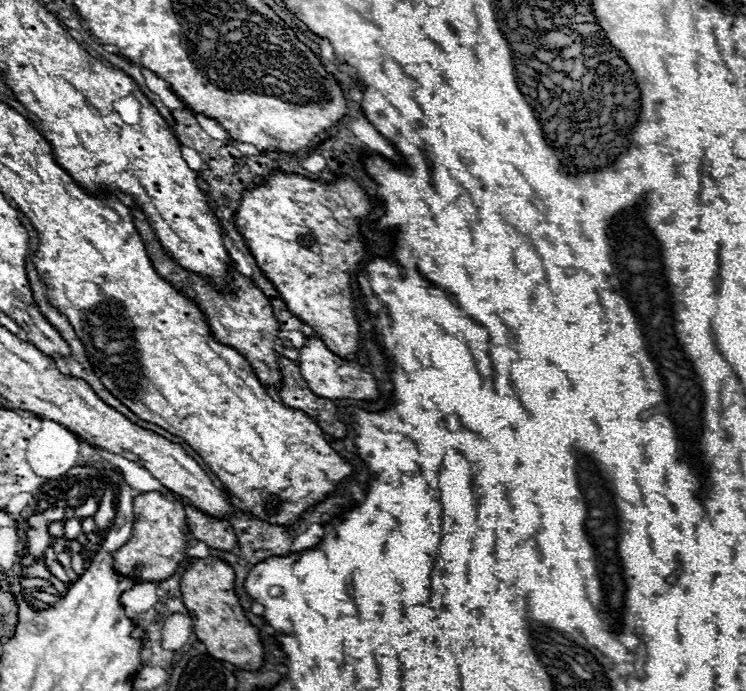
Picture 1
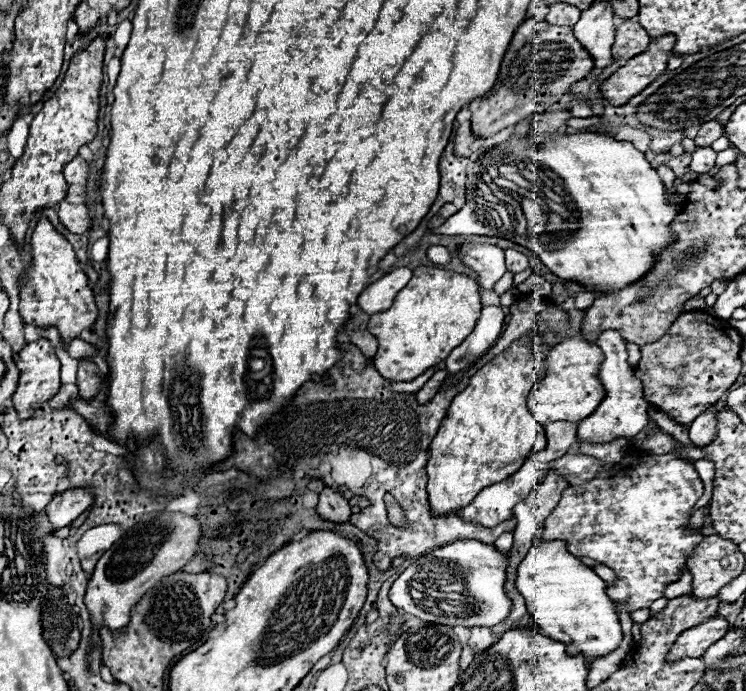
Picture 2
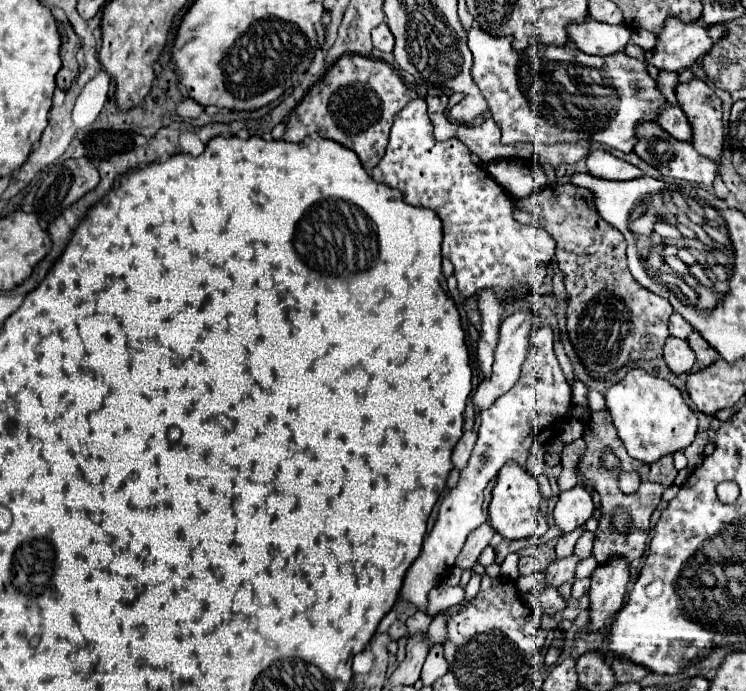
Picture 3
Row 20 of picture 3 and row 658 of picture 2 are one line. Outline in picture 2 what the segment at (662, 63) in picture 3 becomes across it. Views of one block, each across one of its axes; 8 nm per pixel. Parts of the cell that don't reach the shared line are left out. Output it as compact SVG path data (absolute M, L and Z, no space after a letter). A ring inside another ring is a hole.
M714 618L704 624L692 626L678 636L676 644L670 648L666 658L668 658L668 662L676 662L682 658L702 658L704 652L714 642L718 642L728 630L730 630L730 626L724 618Z

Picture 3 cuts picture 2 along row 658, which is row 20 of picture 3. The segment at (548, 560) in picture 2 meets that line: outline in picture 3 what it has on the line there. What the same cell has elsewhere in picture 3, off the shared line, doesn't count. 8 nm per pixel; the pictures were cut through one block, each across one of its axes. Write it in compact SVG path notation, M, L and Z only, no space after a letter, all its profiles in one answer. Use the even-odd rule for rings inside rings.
M586 20L582 24L572 24L568 28L570 40L586 54L616 54L622 52L630 40L630 28L612 26L596 20Z

